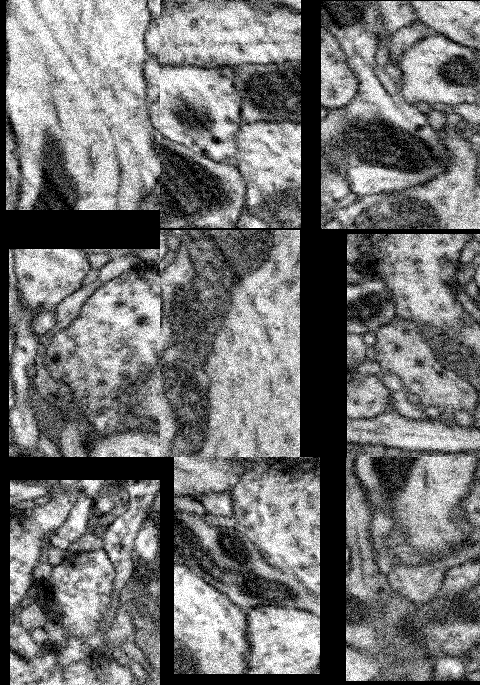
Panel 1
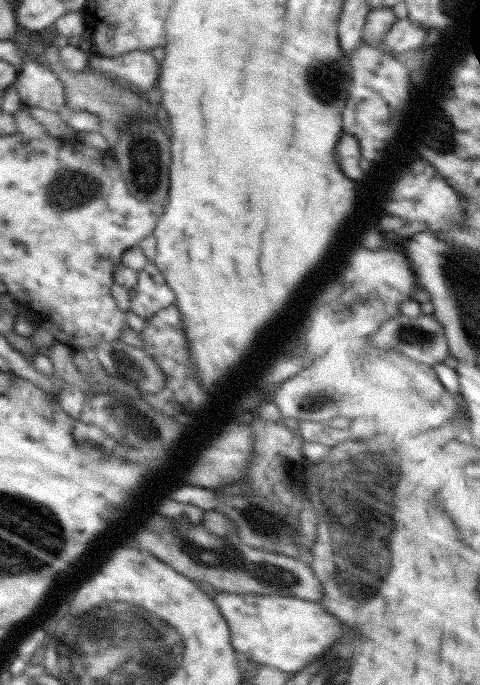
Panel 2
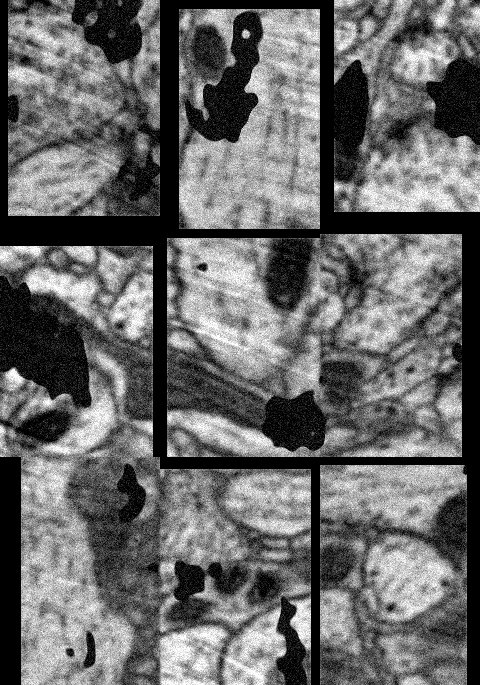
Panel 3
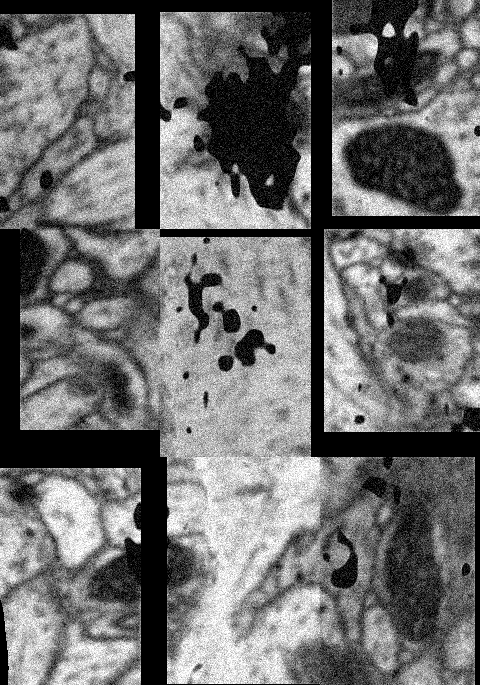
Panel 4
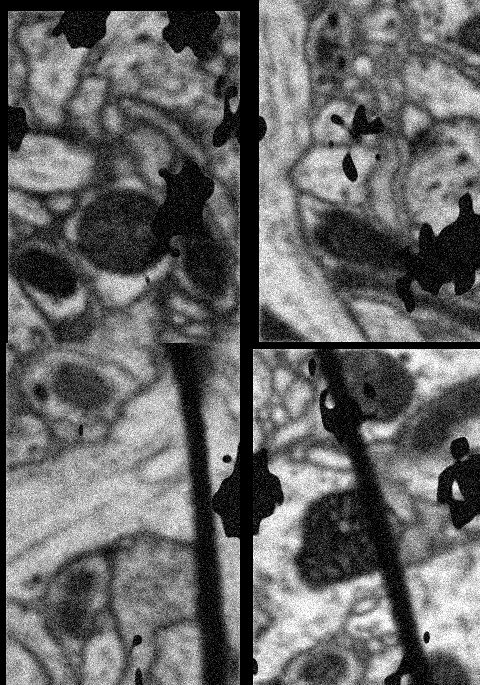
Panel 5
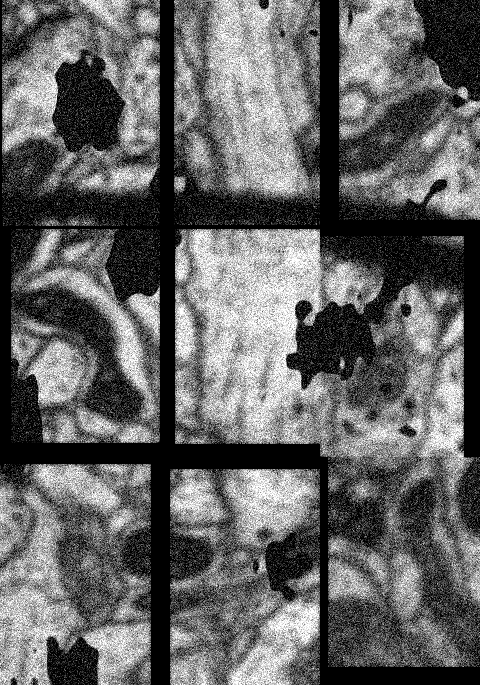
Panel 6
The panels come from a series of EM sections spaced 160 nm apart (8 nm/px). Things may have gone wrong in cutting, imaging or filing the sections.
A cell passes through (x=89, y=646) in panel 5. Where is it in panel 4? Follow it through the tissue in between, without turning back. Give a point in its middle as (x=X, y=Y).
(x=380, y=642)

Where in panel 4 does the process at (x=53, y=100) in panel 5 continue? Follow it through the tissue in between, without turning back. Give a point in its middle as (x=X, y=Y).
(x=114, y=25)

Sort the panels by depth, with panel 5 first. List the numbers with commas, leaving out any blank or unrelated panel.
5, 4, 6, 2, 3, 1

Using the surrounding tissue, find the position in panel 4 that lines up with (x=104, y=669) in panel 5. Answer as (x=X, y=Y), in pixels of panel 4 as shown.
(x=380, y=660)

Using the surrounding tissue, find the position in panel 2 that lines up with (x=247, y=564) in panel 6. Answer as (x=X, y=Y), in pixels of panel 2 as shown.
(x=210, y=534)

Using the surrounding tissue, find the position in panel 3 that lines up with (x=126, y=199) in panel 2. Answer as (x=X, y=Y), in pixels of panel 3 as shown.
(x=370, y=176)

